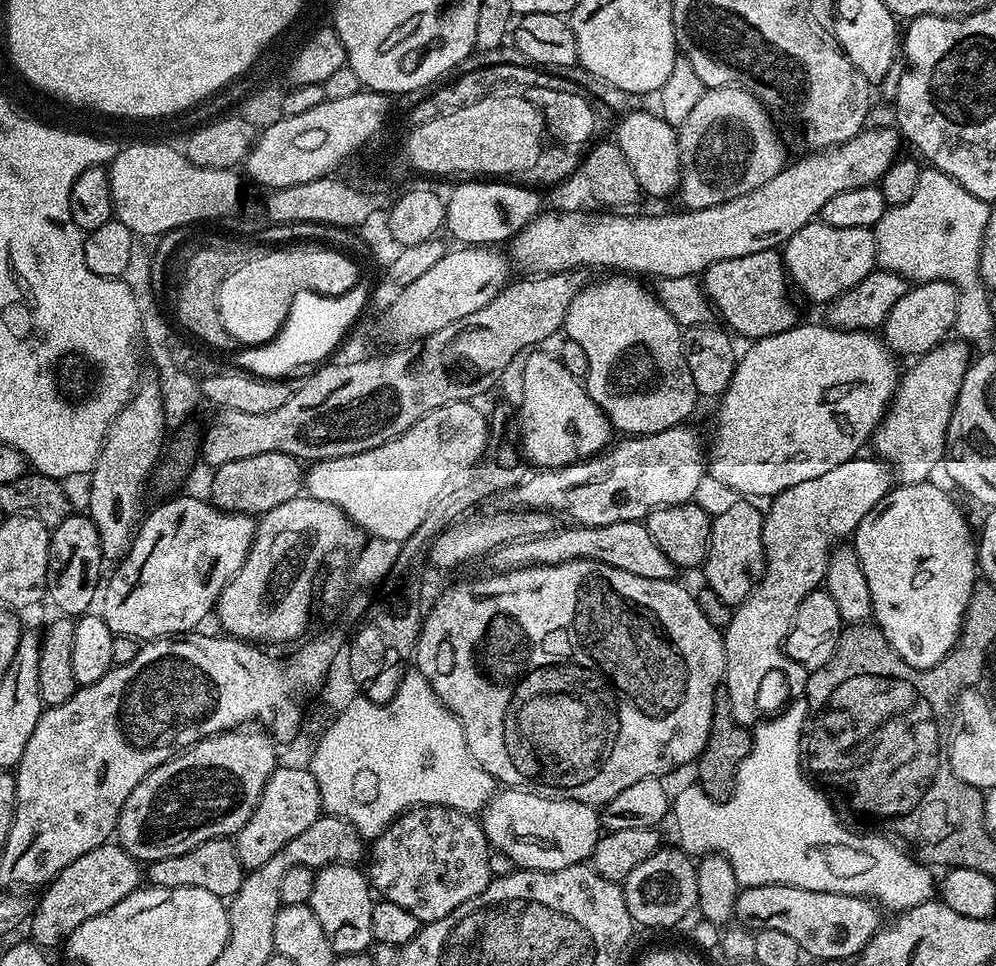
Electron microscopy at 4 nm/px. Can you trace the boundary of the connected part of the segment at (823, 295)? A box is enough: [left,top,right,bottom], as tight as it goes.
[782,222,876,306]

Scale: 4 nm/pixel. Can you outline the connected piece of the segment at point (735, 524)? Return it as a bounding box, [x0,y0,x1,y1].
[702,498,764,606]

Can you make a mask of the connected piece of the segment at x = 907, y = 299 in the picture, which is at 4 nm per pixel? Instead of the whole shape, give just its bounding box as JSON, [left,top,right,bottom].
[882,280,957,358]

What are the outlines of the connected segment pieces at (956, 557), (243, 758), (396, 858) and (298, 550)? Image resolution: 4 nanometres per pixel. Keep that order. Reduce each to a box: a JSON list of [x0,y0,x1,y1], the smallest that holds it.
[[854,482,978,668],[115,726,277,862],[366,804,494,924],[214,494,365,645]]

